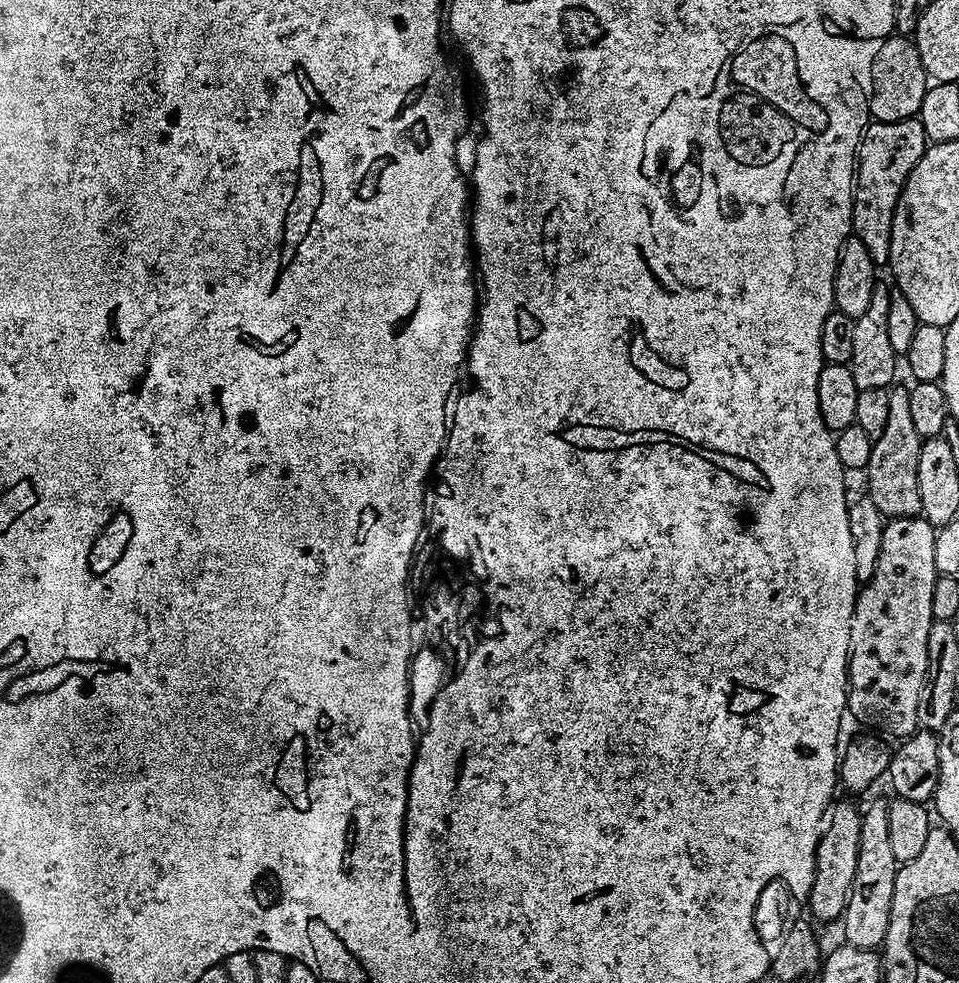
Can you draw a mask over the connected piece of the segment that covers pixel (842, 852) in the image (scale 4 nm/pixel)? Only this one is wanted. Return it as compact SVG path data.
M836 802L831 805L830 819L820 837L820 848L816 851L816 877L812 883L810 897L813 912L824 920L823 922L839 921L844 915L844 907L848 904L848 896L852 893L860 849L861 815L861 809L856 809L852 804Z

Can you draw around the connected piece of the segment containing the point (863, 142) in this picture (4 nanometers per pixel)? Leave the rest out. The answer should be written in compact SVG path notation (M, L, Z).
M918 118L898 122L872 122L860 137L854 169L854 191L850 196L850 232L866 246L877 266L889 263L892 223L898 198L910 178L910 170L922 158L926 147L922 122Z

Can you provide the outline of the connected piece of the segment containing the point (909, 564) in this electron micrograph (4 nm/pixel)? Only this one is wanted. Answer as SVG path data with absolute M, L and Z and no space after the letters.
M902 516L892 518L885 523L884 533L882 534L882 550L878 554L878 566L874 574L859 589L856 597L856 609L852 615L852 622L848 626L850 636L850 646L848 647L848 707L846 709L849 717L853 716L860 724L865 724L865 729L871 730L876 734L883 734L885 737L900 736L907 738L917 731L920 719L918 718L918 698L926 678L928 669L928 651L926 650L926 638L930 638L930 626L932 625L932 611L930 610L930 597L934 595L934 582L938 575L934 566L934 538L936 529L920 516Z

